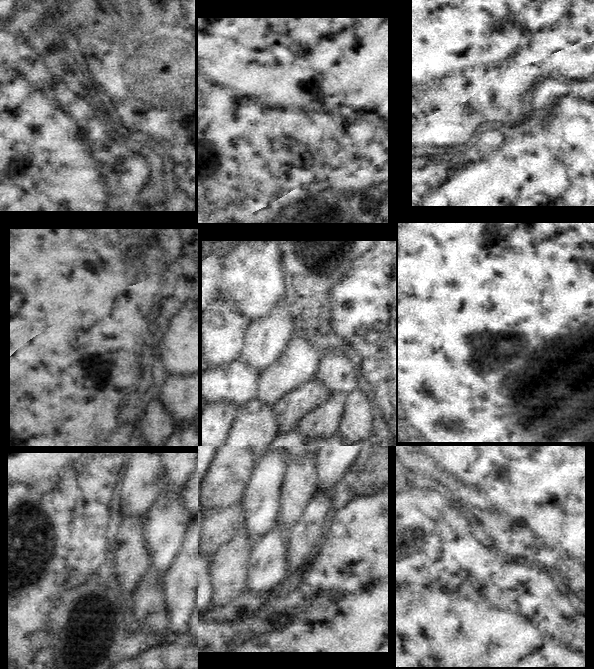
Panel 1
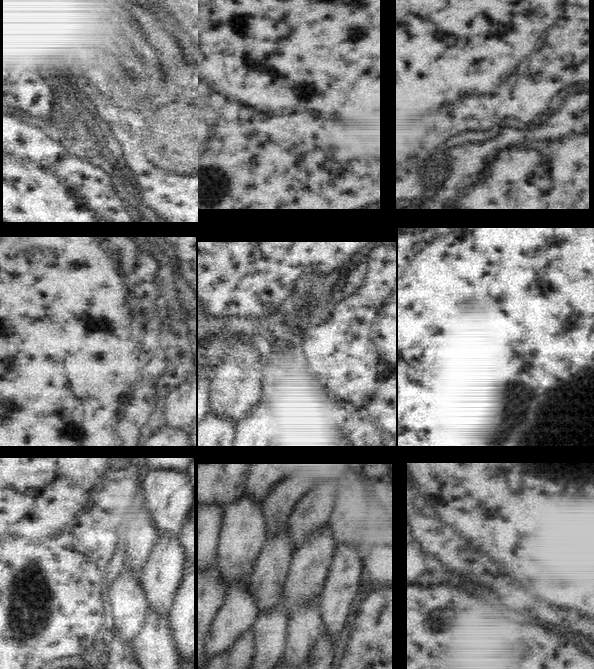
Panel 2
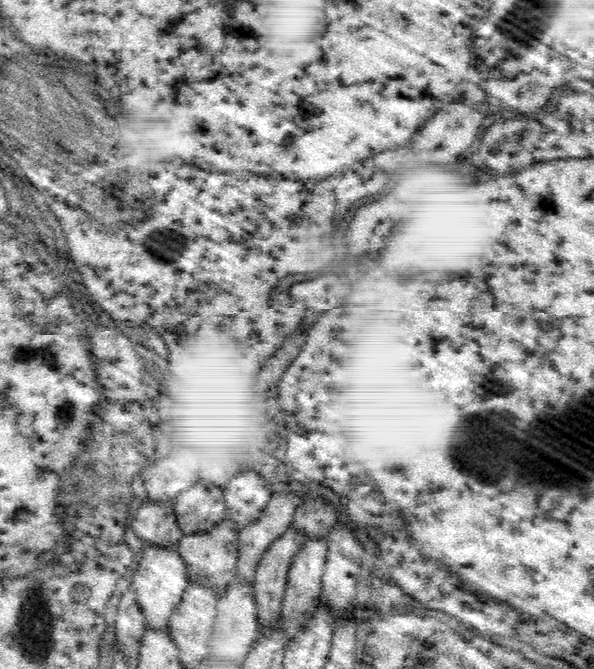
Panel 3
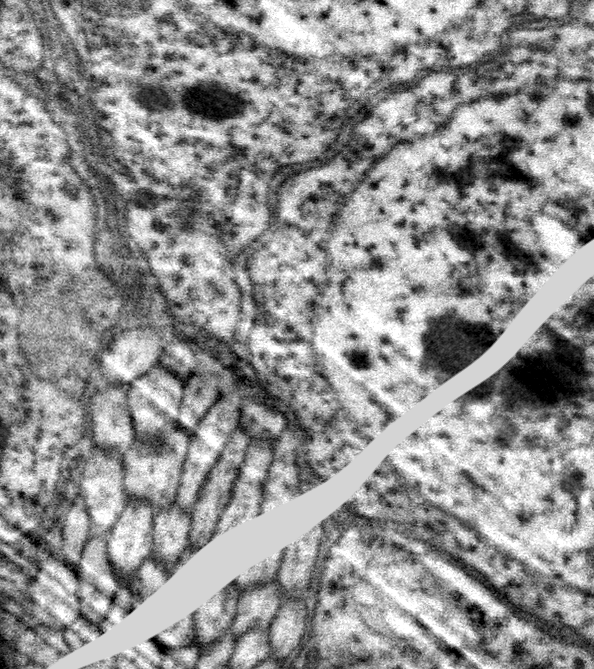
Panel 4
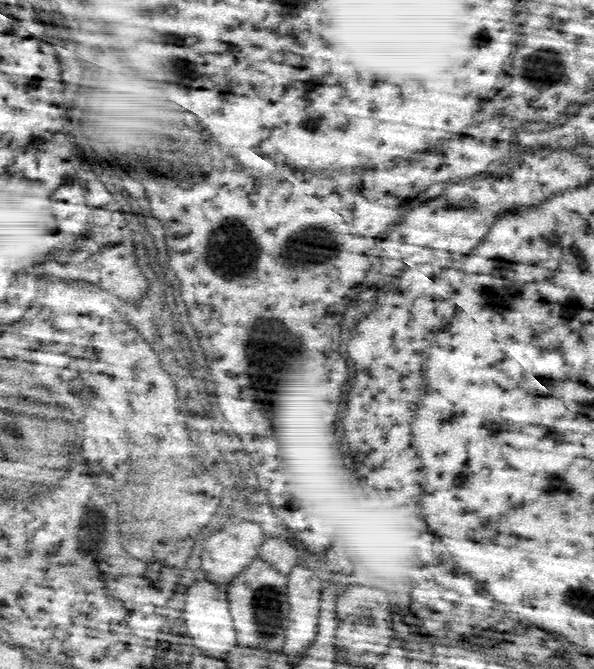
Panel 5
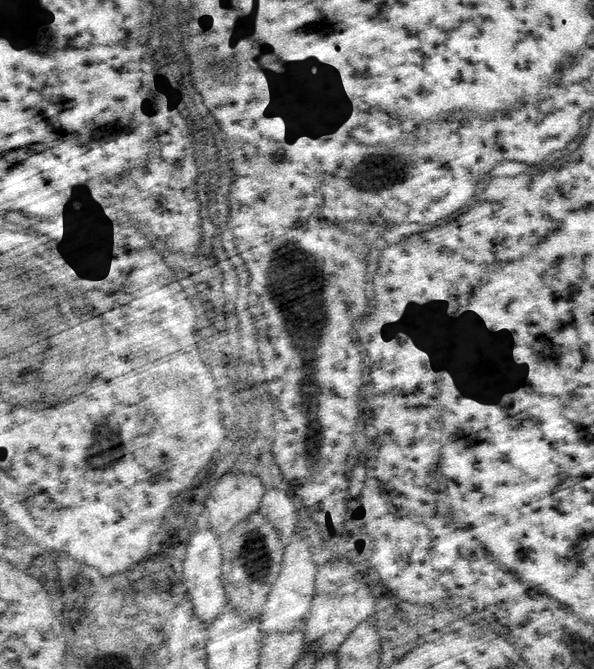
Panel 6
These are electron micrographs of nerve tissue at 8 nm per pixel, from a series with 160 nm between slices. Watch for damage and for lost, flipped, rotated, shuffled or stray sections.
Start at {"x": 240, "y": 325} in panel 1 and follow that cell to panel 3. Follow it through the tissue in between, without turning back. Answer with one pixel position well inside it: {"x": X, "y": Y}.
{"x": 198, "y": 510}

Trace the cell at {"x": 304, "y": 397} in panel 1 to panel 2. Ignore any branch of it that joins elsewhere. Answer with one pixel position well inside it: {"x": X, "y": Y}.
{"x": 278, "y": 506}

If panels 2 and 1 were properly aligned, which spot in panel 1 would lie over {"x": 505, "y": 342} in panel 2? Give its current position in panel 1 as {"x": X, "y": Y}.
{"x": 511, "y": 288}

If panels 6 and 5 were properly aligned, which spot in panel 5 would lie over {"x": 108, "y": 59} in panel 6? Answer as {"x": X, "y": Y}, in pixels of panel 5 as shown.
{"x": 58, "y": 152}

